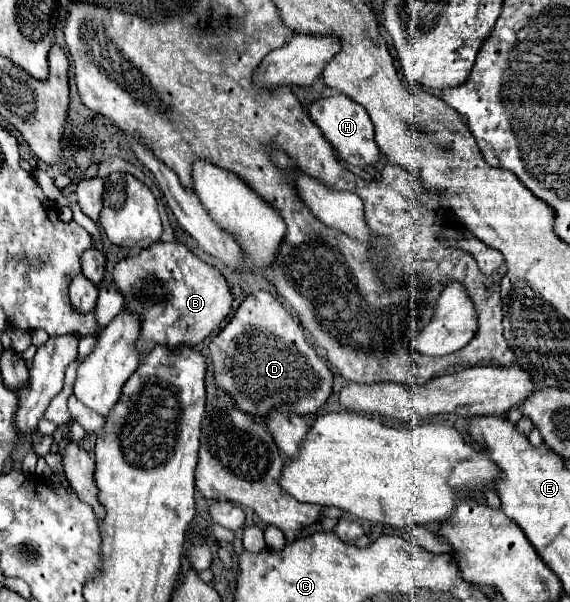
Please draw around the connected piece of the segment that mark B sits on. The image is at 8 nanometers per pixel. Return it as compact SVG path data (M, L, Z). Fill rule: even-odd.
M156 241L148 249L118 261L112 279L124 297L126 311L140 317L140 337L134 345L138 353L152 351L156 343L168 349L180 345L194 347L230 313L232 295L224 275L180 243Z

